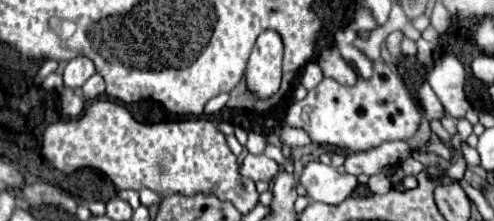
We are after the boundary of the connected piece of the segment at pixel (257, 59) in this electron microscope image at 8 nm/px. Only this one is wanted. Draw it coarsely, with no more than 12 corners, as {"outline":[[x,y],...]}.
{"outline":[[264,30],[246,68],[248,88],[270,98],[282,78],[284,42]]}

